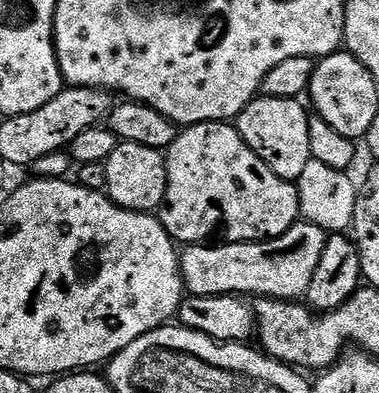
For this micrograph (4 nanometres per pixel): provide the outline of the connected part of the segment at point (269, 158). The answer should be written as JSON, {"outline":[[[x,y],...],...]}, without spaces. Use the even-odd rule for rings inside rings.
{"outline":[[[257,96],[240,114],[238,129],[247,136],[248,146],[264,163],[280,178],[298,180],[308,162],[313,161],[310,144],[310,128],[308,127],[309,111],[298,99],[286,102],[280,98],[264,98]]]}

